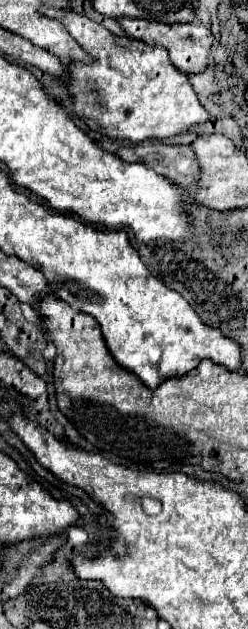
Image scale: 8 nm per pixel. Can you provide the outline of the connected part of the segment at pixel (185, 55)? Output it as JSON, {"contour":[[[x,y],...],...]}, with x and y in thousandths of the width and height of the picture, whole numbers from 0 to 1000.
{"contour":[[[484,27],[484,43],[508,49],[516,59],[565,62],[597,72],[645,72],[685,84],[685,100],[742,113],[742,116],[806,116],[839,103],[839,81],[855,75],[855,52],[815,37],[637,37],[637,33],[589,33],[589,30],[532,30],[532,27]]]}

